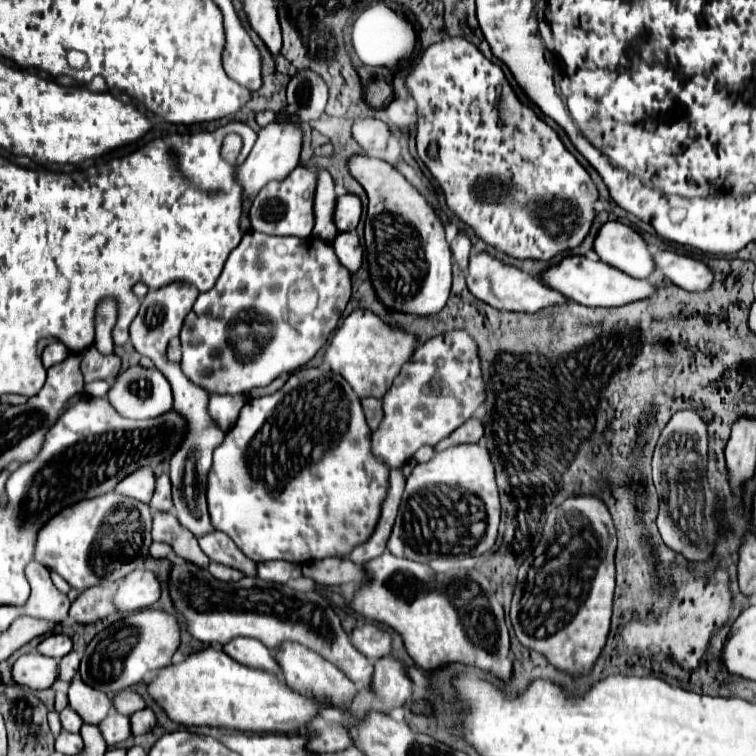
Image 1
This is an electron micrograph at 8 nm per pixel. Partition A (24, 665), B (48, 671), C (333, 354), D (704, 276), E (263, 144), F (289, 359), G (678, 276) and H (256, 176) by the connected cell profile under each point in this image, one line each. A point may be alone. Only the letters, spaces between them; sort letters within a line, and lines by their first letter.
A B
C
D G
E H
F

